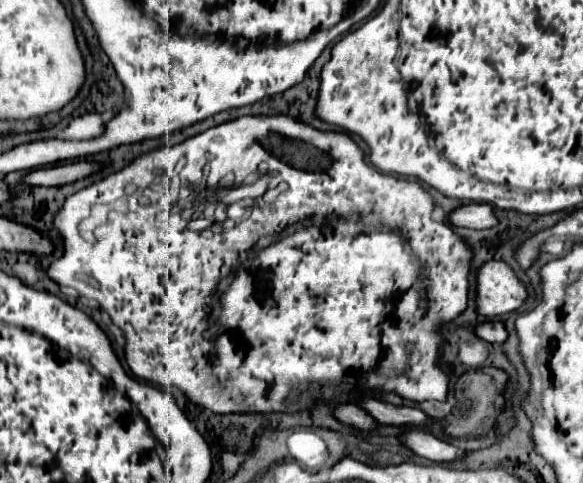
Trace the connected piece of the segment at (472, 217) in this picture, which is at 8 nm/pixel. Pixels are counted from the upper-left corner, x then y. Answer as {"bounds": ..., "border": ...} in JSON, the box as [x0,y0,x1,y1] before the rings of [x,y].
{"bounds":[448,205,496,229],"border":[[[464,205],[448,215],[448,223],[454,227],[470,227],[470,229],[488,229],[496,225],[496,217],[488,205]]]}

